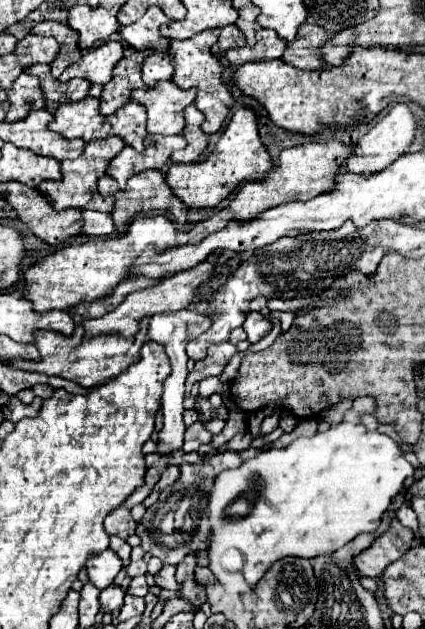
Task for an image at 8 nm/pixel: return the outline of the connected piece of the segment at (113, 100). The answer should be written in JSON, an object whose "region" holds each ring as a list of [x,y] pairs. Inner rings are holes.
{"region":[[[134,51],[132,55],[124,57],[116,69],[114,69],[114,77],[110,83],[104,85],[102,97],[100,97],[100,113],[102,115],[112,115],[116,113],[120,107],[124,107],[124,103],[130,103],[130,93],[134,89],[146,89],[148,85],[142,81],[140,69],[144,59],[150,55],[152,51]]]}

